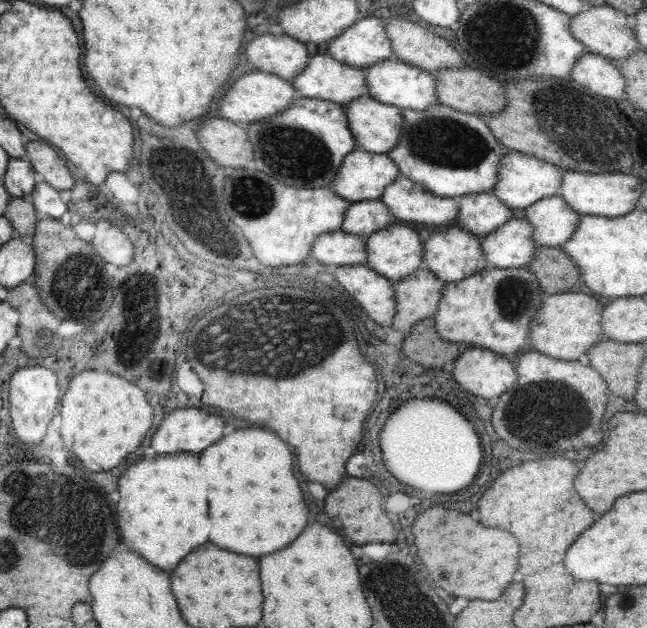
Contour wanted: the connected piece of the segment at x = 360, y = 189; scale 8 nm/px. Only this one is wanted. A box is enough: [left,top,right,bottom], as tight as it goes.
[331,148,398,203]

